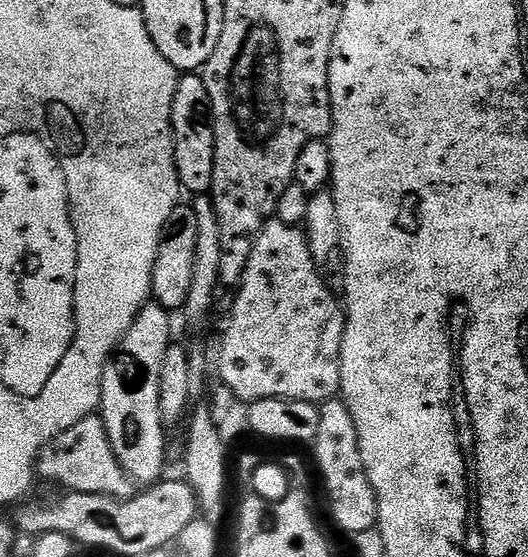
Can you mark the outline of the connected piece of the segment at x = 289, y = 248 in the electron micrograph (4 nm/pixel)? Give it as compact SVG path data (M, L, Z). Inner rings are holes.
M275 217L258 233L246 273L235 288L236 300L220 343L220 380L241 401L301 399L317 405L340 390L340 350L344 340L344 309L327 287L310 257L308 237L299 226Z

